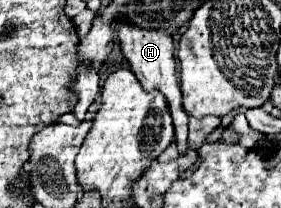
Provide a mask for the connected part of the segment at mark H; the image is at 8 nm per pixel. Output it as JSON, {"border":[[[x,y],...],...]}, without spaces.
{"border":[[[118,21],[116,25],[118,31],[118,39],[122,45],[122,53],[128,59],[134,75],[138,77],[138,81],[142,83],[144,91],[160,91],[166,97],[170,115],[172,115],[172,123],[176,129],[176,143],[178,143],[178,151],[186,153],[186,139],[188,139],[188,115],[182,109],[182,93],[180,93],[180,83],[176,77],[176,61],[174,61],[174,43],[172,37],[166,35],[164,31],[148,31],[148,29],[140,29],[134,27],[126,21]]]}

